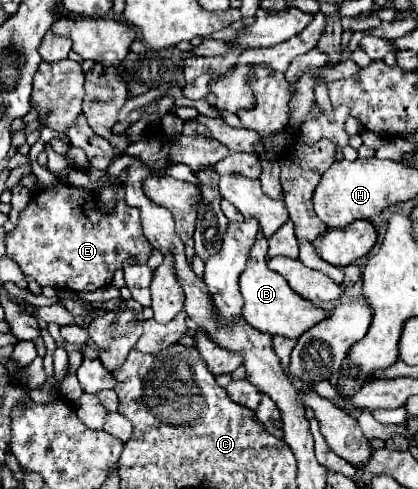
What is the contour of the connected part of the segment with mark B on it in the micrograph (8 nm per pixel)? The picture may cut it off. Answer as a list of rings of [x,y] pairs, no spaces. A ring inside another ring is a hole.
[[[260,230],[256,236],[256,242],[252,246],[246,270],[240,276],[240,292],[244,298],[242,316],[250,326],[254,326],[260,332],[266,332],[272,336],[280,334],[286,338],[300,338],[310,326],[314,326],[322,318],[326,318],[328,312],[314,306],[310,300],[298,296],[278,272],[272,272],[266,266],[266,262],[268,262],[268,242]]]

